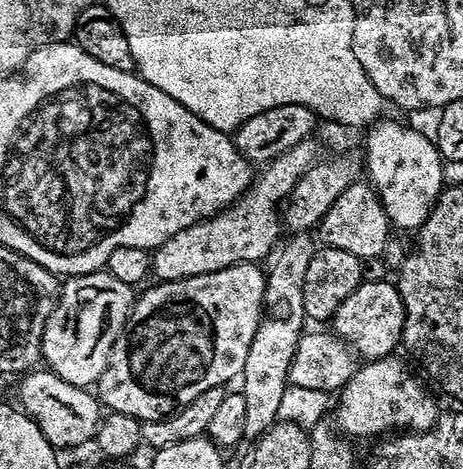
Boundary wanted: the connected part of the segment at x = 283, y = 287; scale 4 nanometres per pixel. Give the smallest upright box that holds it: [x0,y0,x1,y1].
[241,233,317,441]

